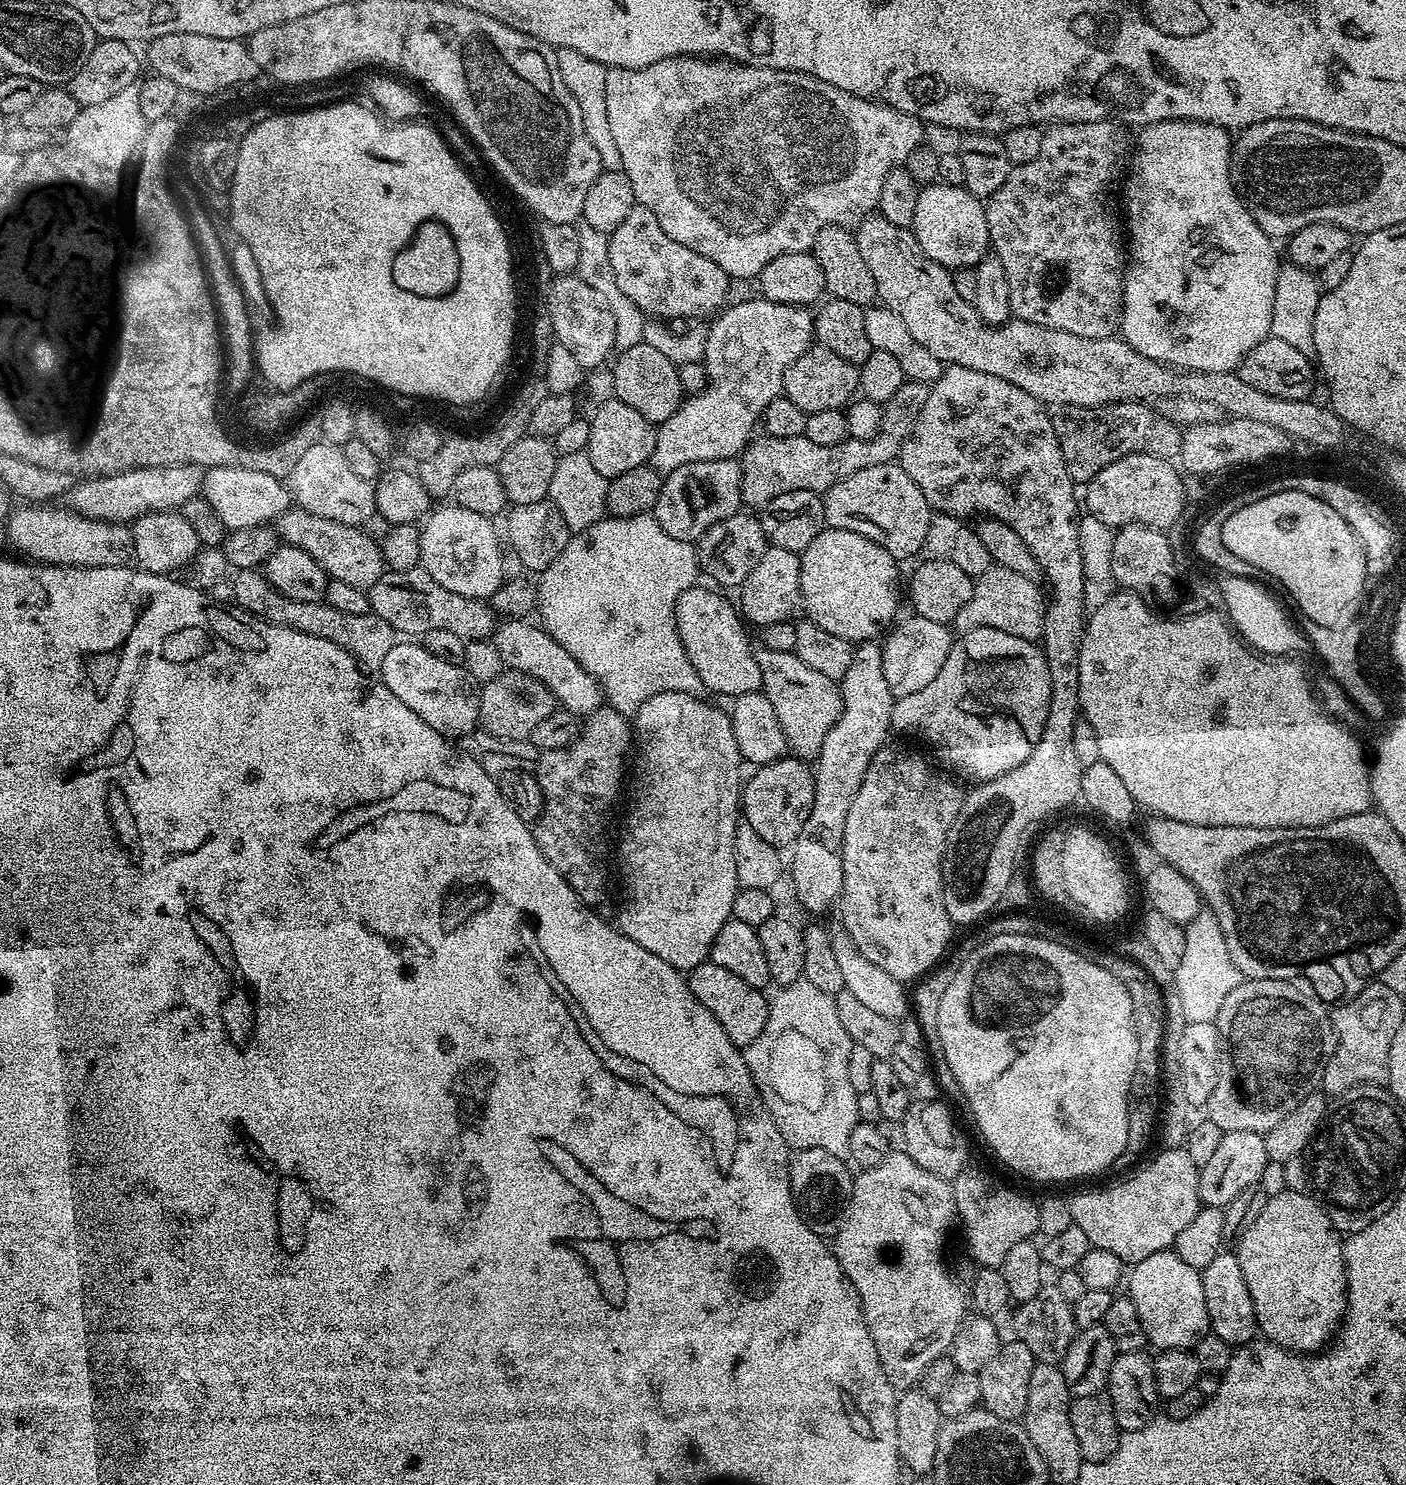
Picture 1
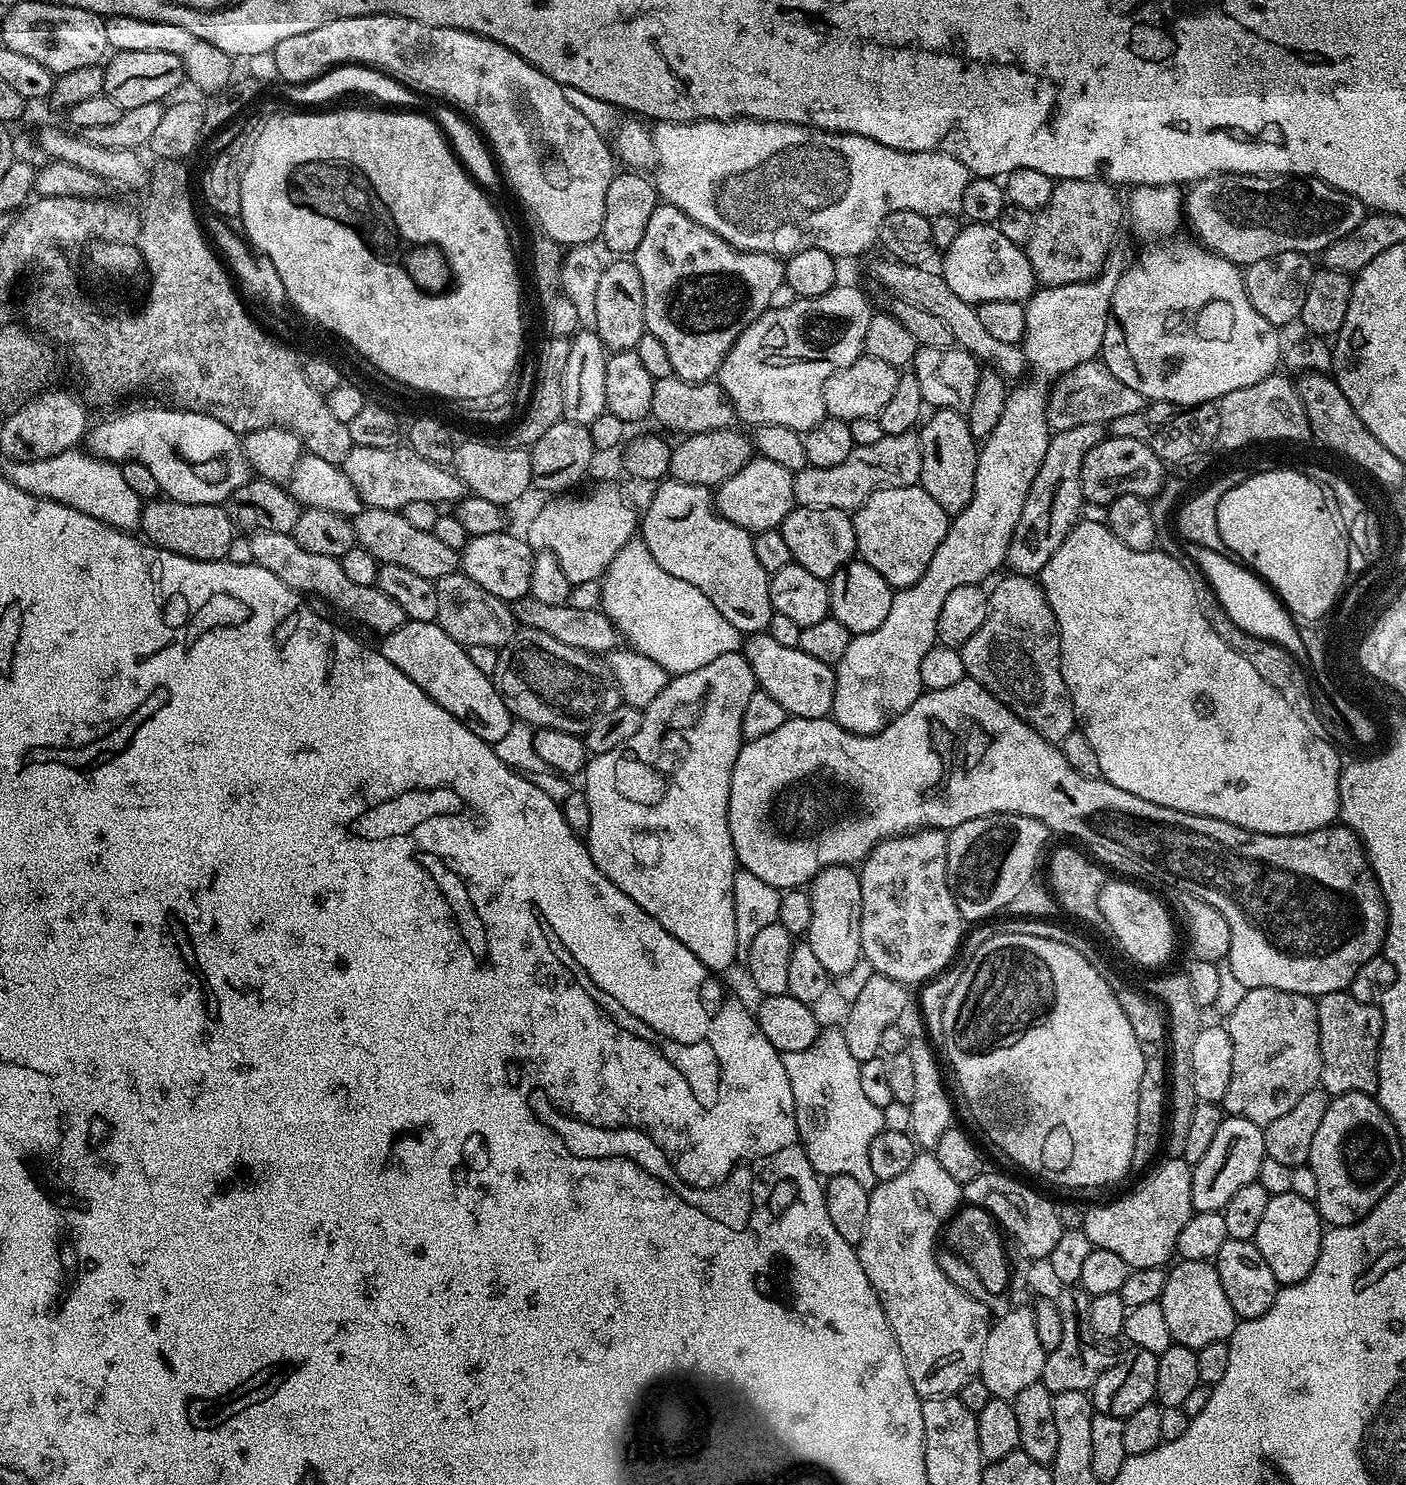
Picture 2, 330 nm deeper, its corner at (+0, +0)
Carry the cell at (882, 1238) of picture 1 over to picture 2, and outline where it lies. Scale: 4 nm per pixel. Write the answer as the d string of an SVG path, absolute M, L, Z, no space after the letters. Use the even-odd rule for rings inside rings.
M918 1154L914 1158L914 1162L910 1162L910 1167L907 1168L904 1173L898 1174L898 1178L879 1181L876 1187L871 1189L868 1201L870 1202L870 1210L868 1211L866 1230L864 1231L862 1242L858 1245L860 1261L862 1262L862 1270L866 1274L866 1278L870 1278L870 1286L874 1286L874 1294L878 1294L878 1302L882 1306L882 1310L886 1314L886 1322L890 1326L890 1330L898 1342L898 1350L902 1350L902 1358L906 1362L906 1374L910 1374L910 1382L921 1398L957 1395L962 1390L962 1386L966 1386L966 1382L975 1380L980 1375L982 1350L986 1350L986 1338L988 1337L988 1329L990 1327L987 1306L984 1305L982 1301L975 1300L970 1293L963 1292L963 1290L944 1273L943 1266L936 1261L936 1235L938 1235L938 1237L941 1235L942 1226L947 1225L949 1220L955 1216L958 1209L961 1207L962 1185L954 1178L950 1178L950 1174L946 1174L946 1170L942 1170L942 1162L938 1162L935 1155Z

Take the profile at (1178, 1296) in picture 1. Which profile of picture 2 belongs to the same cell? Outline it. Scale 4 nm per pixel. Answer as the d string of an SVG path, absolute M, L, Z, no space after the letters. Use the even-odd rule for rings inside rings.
M1180 1260L1173 1263L1167 1273L1166 1286L1159 1301L1173 1341L1193 1350L1210 1342L1227 1341L1237 1326L1238 1317L1234 1306L1230 1306L1226 1298L1226 1290L1222 1290L1215 1263L1207 1260Z

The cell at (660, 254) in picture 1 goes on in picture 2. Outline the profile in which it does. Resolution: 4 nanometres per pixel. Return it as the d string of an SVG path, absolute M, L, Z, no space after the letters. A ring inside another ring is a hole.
M657 203L650 222L630 259L642 278L644 299L644 326L654 334L670 358L673 373L691 384L711 381L719 373L720 363L734 346L734 342L757 320L773 307L776 291L785 287L784 266L769 252L738 252L722 238L690 218L678 206Z

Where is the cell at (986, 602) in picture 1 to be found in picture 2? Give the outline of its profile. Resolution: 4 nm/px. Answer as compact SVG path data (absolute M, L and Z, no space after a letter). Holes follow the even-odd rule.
M1008 574L1005 580L998 581L990 588L986 622L982 622L982 626L978 626L974 634L970 634L968 641L958 651L967 679L978 682L983 688L990 690L992 696L1003 700L1042 738L1059 742L1077 727L1074 702L1060 669L1060 631L1050 602L1033 577Z

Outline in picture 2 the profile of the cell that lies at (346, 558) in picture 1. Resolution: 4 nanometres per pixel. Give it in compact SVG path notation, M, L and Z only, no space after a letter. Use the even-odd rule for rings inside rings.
M365 506L358 515L351 517L351 521L357 545L370 550L370 554L374 554L374 558L381 564L402 566L402 570L410 570L421 578L433 582L460 568L458 553L450 550L450 546L446 546L438 538L434 538L432 532L417 530L414 526L410 526L403 511L391 512Z

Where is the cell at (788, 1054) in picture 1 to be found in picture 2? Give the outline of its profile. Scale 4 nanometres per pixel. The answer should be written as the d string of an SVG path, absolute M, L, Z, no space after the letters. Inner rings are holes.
M825 1027L809 1048L783 1053L783 1058L786 1078L790 1078L794 1090L800 1143L814 1171L824 1178L858 1178L863 1188L875 1188L878 1182L870 1167L870 1142L884 1128L884 1113L862 1091L860 1061L846 1047L843 1031Z

